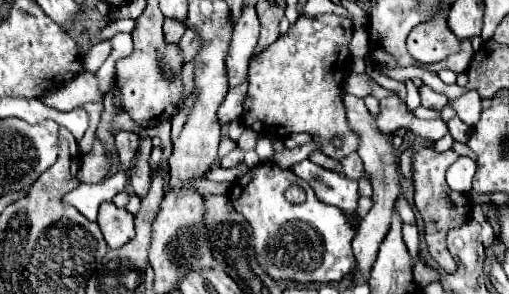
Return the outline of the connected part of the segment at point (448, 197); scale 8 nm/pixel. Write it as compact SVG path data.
M422 148L412 158L414 204L416 204L422 220L424 220L424 240L426 240L426 246L430 250L430 256L438 262L438 266L446 274L456 272L456 262L454 262L454 258L450 256L450 252L446 248L446 234L448 234L448 230L452 230L452 228L462 226L464 222L468 222L470 216L472 216L470 198L466 194L450 190L448 184L446 184L446 180L444 180L444 174L446 174L448 166L454 164L456 158L458 158L458 154L454 150L446 150L446 152L438 154L432 148Z

